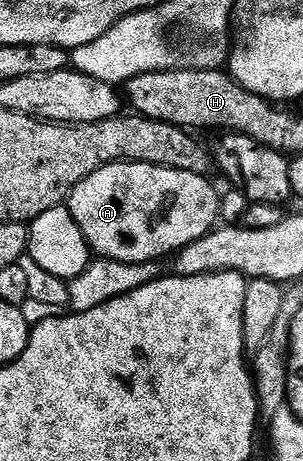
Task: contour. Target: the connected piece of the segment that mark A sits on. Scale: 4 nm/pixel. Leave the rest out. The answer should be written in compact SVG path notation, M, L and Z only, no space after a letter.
M108 164L75 186L67 207L98 257L123 263L160 261L214 231L221 214L221 196L211 181L154 164Z

